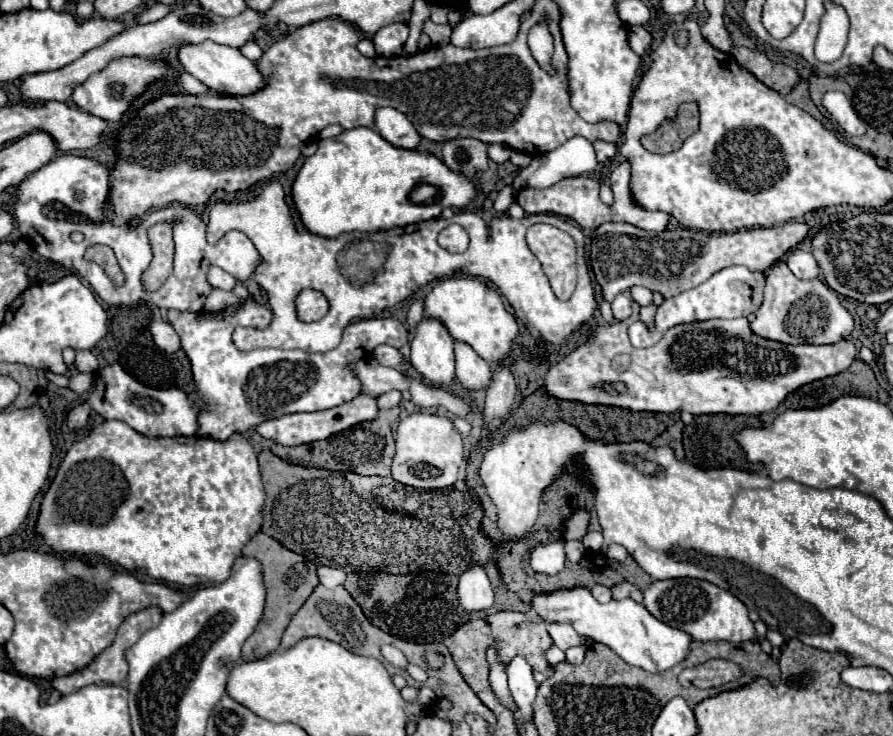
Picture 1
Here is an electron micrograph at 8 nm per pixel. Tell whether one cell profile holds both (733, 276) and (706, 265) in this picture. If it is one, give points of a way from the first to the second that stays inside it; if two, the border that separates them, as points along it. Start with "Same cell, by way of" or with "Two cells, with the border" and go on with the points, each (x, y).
Two cells, with the border (699, 284), (708, 280), (713, 274), (720, 272), (723, 268), (729, 268), (729, 266), (745, 266), (745, 268), (752, 271)

